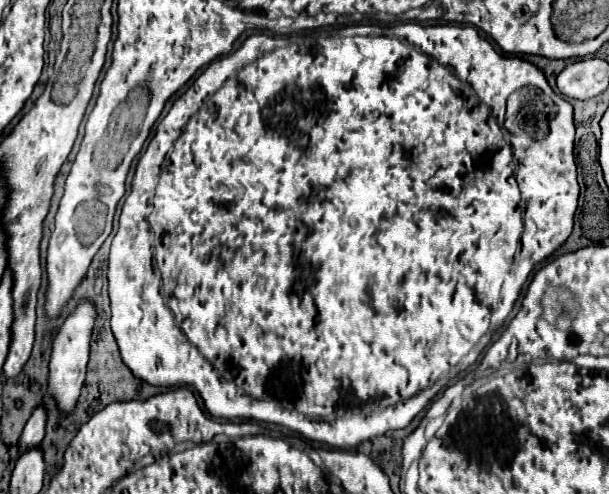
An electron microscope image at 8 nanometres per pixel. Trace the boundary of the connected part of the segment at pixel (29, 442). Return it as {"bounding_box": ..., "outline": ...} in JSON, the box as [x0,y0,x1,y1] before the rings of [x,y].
{"bounding_box":[20,404,48,452],"outline":[[[38,404],[36,410],[32,412],[24,432],[22,432],[22,438],[20,438],[20,452],[32,448],[34,444],[40,444],[40,440],[44,438],[46,434],[46,420],[48,420],[48,410],[44,404]]]}

